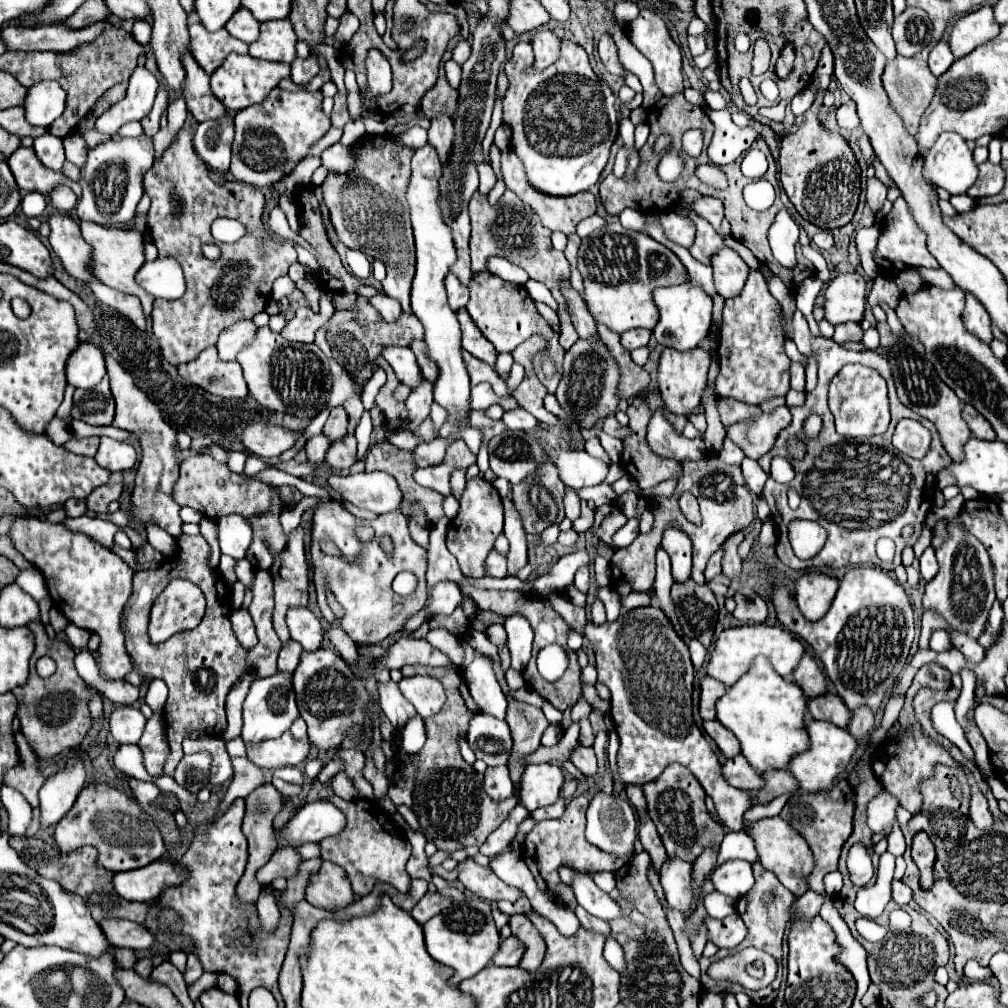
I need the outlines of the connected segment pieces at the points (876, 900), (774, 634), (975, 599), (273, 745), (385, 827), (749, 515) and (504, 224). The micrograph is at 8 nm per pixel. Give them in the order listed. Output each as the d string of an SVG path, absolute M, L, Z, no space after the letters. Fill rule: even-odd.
M889 852L881 854L879 860L879 872L877 872L877 882L873 886L865 886L857 892L855 900L855 910L865 916L865 918L877 918L883 914L885 906L891 900L891 880L893 880L893 870L895 870L895 856Z
M753 624L753 626L727 628L719 634L719 638L709 654L709 662L705 666L705 672L707 672L707 676L723 682L725 686L733 686L733 682L737 682L737 678L741 678L741 674L745 674L745 670L749 668L749 662L761 654L761 656L769 658L769 662L777 674L789 676L793 672L793 668L797 666L797 662L801 660L803 652L805 652L803 644L791 632L781 630L777 626Z
M957 518L951 520L949 532L951 536L937 550L939 572L925 586L923 610L935 610L947 622L949 638L953 638L953 632L961 632L973 640L979 640L979 636L985 632L987 616L995 602L993 572L991 572L993 568L991 568L985 546L977 538L973 538L969 532L959 530Z
M289 732L275 740L263 740L247 746L247 760L263 770L297 766L309 754L309 740L295 740Z
M327 796L325 800L329 800L331 804L335 804L343 814L345 814L345 830L333 838L325 838L319 846L321 846L321 858L323 860L331 860L335 864L339 864L353 886L353 892L357 896L365 896L373 890L375 882L387 882L391 886L395 886L399 892L407 892L411 878L405 870L405 864L411 856L411 844L407 842L405 832L389 818L389 814L367 798L361 800L351 800L345 802L339 796Z
M709 454L709 458L705 458L705 462L687 462L683 468L683 476L677 482L677 488L673 492L673 496L659 496L653 494L649 498L649 508L655 516L655 526L653 528L665 528L669 524L685 530L689 534L692 541L692 573L691 578L697 584L703 584L703 570L705 564L709 560L709 556L721 548L721 544L727 540L727 536L731 536L737 530L747 528L753 522L753 500L751 494L747 492L745 484L743 484L743 476L739 466L727 466L721 464L717 460L715 454ZM683 492L691 492L701 508L701 524L691 524L681 508L679 508L679 496Z
M505 190L497 206L489 206L487 196L481 196L479 192L473 194L469 202L469 216L471 216L471 270L473 274L487 270L487 260L491 256L503 256L509 262L521 266L529 274L531 280L543 282L559 304L559 320L561 320L559 342L565 350L569 350L577 342L579 336L569 320L569 306L565 302L565 296L559 290L559 282L569 280L571 264L567 262L563 252L551 246L551 230L545 230L541 222L537 222L537 216L533 214L533 210L521 204L521 200L511 190Z

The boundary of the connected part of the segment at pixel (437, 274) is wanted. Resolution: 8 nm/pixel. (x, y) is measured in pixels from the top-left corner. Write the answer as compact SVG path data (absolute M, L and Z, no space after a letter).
M429 142L421 146L419 150L415 150L411 168L413 168L413 174L411 174L407 200L411 206L411 224L413 224L415 248L417 248L417 272L415 272L413 288L411 288L411 310L425 328L427 354L439 370L439 376L435 382L435 402L447 410L447 420L441 426L439 434L443 438L451 438L469 426L469 412L471 412L471 382L469 382L469 374L461 356L461 350L463 350L461 330L459 330L455 312L447 304L445 286L443 286L443 278L447 276L449 266L455 262L455 246L453 246L451 232L443 224L439 206L437 206L437 196L439 196L437 180L441 176L441 160L437 156L437 150L433 150Z

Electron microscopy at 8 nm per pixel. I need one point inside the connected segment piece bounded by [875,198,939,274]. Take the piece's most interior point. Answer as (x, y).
(901, 240)

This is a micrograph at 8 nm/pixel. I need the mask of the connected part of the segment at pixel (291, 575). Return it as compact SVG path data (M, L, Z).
M297 528L289 534L289 542L283 552L277 554L269 574L275 582L275 610L273 626L281 642L289 640L289 630L285 626L285 612L289 606L307 606L307 584L309 584L309 566L305 560L303 530Z

